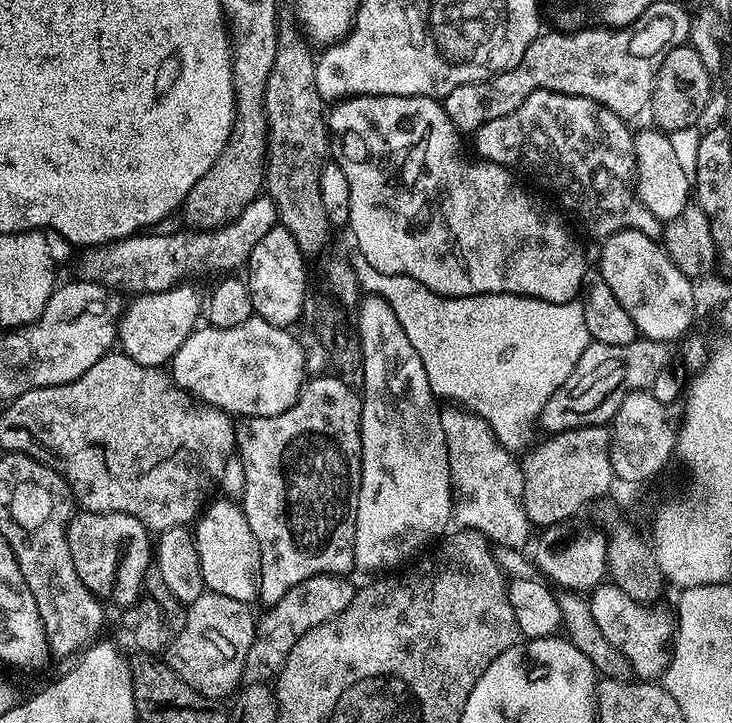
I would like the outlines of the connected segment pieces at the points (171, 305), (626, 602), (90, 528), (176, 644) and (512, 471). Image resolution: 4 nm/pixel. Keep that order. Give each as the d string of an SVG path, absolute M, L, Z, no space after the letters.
M191 283L177 284L165 292L145 292L125 309L118 325L119 347L134 362L147 368L167 365L172 355L186 342L191 332L195 332L202 320L202 296L192 289Z
M605 582L591 593L588 600L590 613L594 616L599 630L602 630L606 642L620 650L630 662L635 675L641 681L652 682L663 677L672 659L674 643L674 620L664 612L652 612L651 607L644 607L631 600L612 582Z
M77 511L68 523L68 545L78 578L101 601L132 606L141 599L148 568L150 572L154 564L154 540L138 518L117 512Z
M203 591L195 602L187 605L184 616L184 625L179 625L178 631L173 635L172 643L166 649L167 663L172 669L194 690L198 690L204 696L221 698L235 693L241 687L240 679L245 679L248 667L248 655L250 646L256 637L257 617L252 617L252 612L247 603L238 598L226 598L226 594Z
M448 406L440 417L452 475L455 523L460 523L461 529L487 536L493 545L522 547L534 525L524 509L524 470L517 457L500 447L492 428L475 413Z

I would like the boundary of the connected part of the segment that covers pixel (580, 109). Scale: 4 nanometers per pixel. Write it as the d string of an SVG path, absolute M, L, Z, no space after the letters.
M539 88L534 94L530 94L530 98L526 98L526 102L522 102L522 106L518 106L518 110L514 110L514 114L486 122L474 133L474 140L481 161L503 168L511 166L517 173L520 171L522 175L529 176L534 183L557 192L564 203L563 211L573 212L577 222L596 242L603 242L626 230L638 230L650 239L659 241L662 236L662 221L654 218L650 210L646 210L636 194L634 132L624 124L627 124L625 117L610 111L597 100L585 96L567 96L561 92L547 92Z

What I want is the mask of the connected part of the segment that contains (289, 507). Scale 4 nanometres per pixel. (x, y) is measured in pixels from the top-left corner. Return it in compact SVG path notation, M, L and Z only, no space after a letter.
M331 375L316 376L313 380L311 377L290 410L277 416L244 418L236 424L236 452L244 464L242 507L260 551L258 600L264 606L278 603L298 582L306 582L306 578L351 573L356 562L354 538L362 458L362 396L348 381Z

